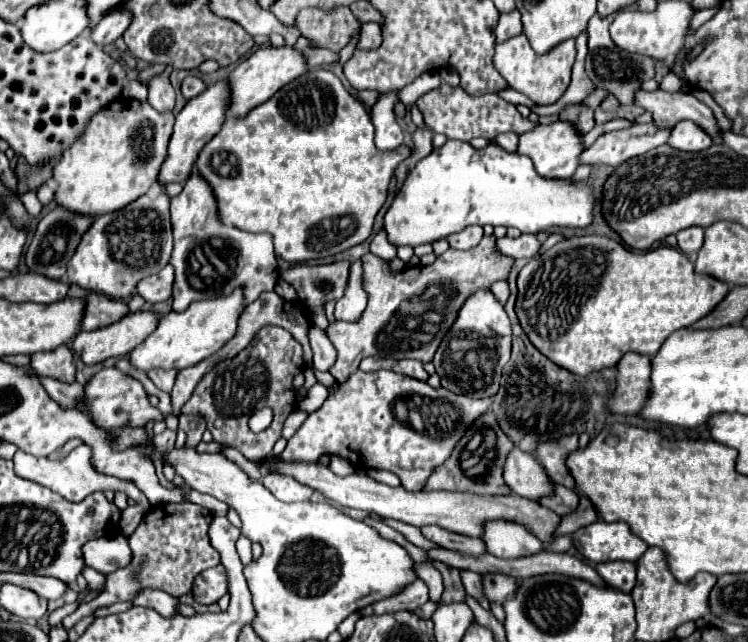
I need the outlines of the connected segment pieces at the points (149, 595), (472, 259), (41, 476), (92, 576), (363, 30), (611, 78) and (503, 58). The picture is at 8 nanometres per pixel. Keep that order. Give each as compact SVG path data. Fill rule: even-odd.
M146 590L146 592L140 592L138 598L134 598L134 606L144 606L144 608L152 608L156 610L158 614L166 616L166 618L172 618L172 616L178 616L178 606L180 606L180 600L166 594L166 592L158 592L158 590Z
M484 236L472 250L446 250L430 266L408 266L392 272L388 266L378 266L378 256L364 254L362 260L362 286L368 294L366 310L356 322L330 322L326 334L338 350L338 360L330 373L338 384L344 383L359 368L364 356L384 358L414 358L430 362L442 336L462 306L462 300L478 288L488 288L494 280L506 280L512 268L508 256L494 252L494 236Z
M80 444L78 448L74 448L60 462L54 462L54 460L48 460L48 458L36 458L36 456L30 456L30 454L22 452L22 450L18 450L14 454L14 470L18 472L18 476L22 476L26 480L34 480L34 482L38 482L42 486L48 486L50 490L54 490L56 494L64 496L70 502L80 502L82 498L86 498L92 492L104 492L104 490L112 490L112 492L114 490L122 490L122 492L126 492L128 498L132 498L136 502L136 506L132 506L130 514L128 512L122 514L122 532L124 534L134 532L138 528L138 524L142 522L144 514L148 512L146 510L146 496L142 496L142 492L138 490L138 486L132 480L122 480L122 478L98 472L94 468L94 464L92 464L92 448L88 444Z
M84 568L82 570L82 576L86 578L86 582L88 582L88 588L92 590L92 592L102 592L104 590L104 584L106 584L106 576L102 576L100 572L94 572L92 568Z
M375 22L363 23L360 28L359 41L356 49L372 50L382 43L380 26Z
M594 16L588 24L588 56L586 56L586 74L596 88L604 88L618 98L620 104L634 104L636 92L642 88L644 80L654 78L656 64L654 58L642 54L628 54L618 48L608 34L608 26L612 24L612 16Z
M522 32L522 34L512 36L510 40L504 40L502 44L496 46L494 66L508 80L510 88L514 88L514 90L526 94L530 100L546 106L546 104L554 104L564 94L564 90L568 88L568 84L570 84L570 72L572 72L572 64L574 64L574 56L576 56L574 38L564 40L562 44L558 44L556 48L552 48L544 56L538 56L530 48L530 42L526 40L526 34Z

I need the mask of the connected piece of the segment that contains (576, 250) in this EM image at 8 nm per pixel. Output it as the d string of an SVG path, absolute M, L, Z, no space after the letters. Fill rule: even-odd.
M572 236L540 254L540 258L532 258L520 270L514 308L522 330L548 360L576 376L588 376L616 366L626 352L654 356L674 330L694 324L726 292L728 288L720 280L698 276L686 254L676 248L660 246L648 252L630 252L606 236Z

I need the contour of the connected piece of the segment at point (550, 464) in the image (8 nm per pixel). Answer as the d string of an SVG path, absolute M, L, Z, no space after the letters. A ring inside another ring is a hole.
M570 434L570 436L562 436L558 440L548 440L546 444L540 444L538 452L536 452L538 460L542 462L542 466L550 474L550 478L556 484L562 484L574 492L578 492L578 490L576 490L574 476L570 474L570 470L566 466L566 460L576 450L578 450L578 436Z

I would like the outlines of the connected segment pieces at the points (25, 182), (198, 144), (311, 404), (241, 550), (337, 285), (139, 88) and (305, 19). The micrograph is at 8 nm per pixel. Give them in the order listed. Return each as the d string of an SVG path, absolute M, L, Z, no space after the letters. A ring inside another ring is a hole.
M18 158L16 176L18 176L18 194L26 194L30 190L40 188L52 176L52 166L46 164L46 168L30 168L22 158Z
M224 80L214 84L214 86L208 86L206 92L198 94L194 100L188 100L188 104L176 116L174 134L172 134L170 144L168 144L168 154L166 154L166 160L162 162L162 168L158 174L160 184L164 184L164 186L168 182L180 182L182 184L188 180L202 146L214 138L214 134L220 130L220 126L226 118L226 100L228 100L228 86Z
M314 384L314 388L308 390L306 398L304 398L298 406L300 406L302 410L314 412L314 410L318 410L318 408L324 404L326 398L328 398L328 390L326 390L326 386L322 386L322 384Z
M241 535L236 542L236 549L243 565L252 561L252 542L245 536Z
M338 260L324 266L294 264L282 272L282 278L296 288L306 306L322 306L328 300L340 300L346 290L350 262Z
M130 80L128 86L124 88L122 96L124 96L124 98L134 98L134 100L145 101L148 96L148 89L142 82L138 82L138 80Z
M304 8L302 14L296 16L296 28L318 48L340 52L360 28L360 22L352 16L350 8L338 8L330 14L318 12L316 8Z

